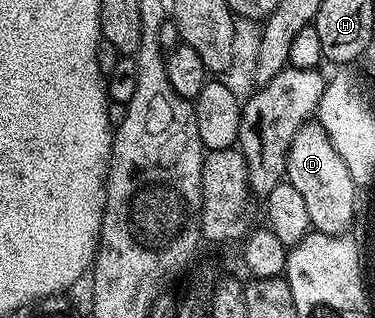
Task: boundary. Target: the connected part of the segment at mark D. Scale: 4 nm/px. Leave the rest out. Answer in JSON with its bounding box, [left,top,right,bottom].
[285,120,357,234]

